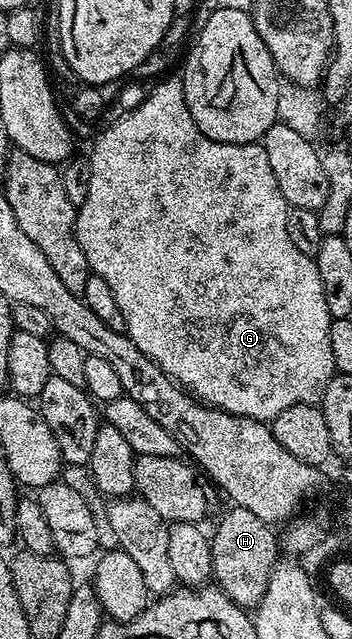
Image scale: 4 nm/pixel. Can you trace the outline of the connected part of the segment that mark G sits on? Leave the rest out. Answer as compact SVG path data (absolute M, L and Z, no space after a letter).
M159 78L142 103L136 104L131 111L129 108L115 123L103 126L102 136L100 131L93 140L94 148L88 152L88 197L84 197L74 217L76 241L80 249L84 249L91 272L104 277L108 289L112 289L116 296L116 305L120 305L120 313L124 313L125 332L136 349L140 349L140 353L147 355L169 379L194 398L209 407L263 421L274 420L284 413L284 409L297 403L321 404L328 381L336 374L332 345L328 342L331 320L328 301L324 301L324 285L320 281L317 262L300 253L300 249L292 245L292 237L288 237L288 205L284 193L280 193L280 185L276 185L276 173L272 173L266 148L261 142L221 143L212 141L212 137L204 137L196 121L192 121L192 113L188 113L181 78L170 78Z

